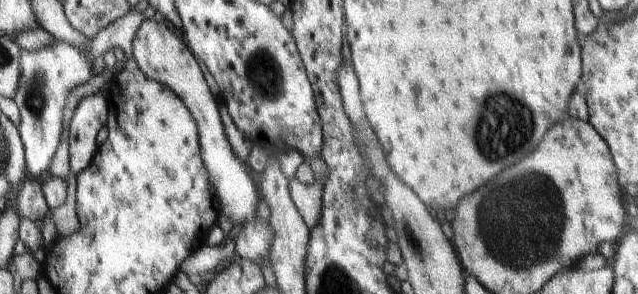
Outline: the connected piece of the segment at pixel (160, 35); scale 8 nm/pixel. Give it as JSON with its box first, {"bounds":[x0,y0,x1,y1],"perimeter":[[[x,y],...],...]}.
{"bounds":[133,19,274,266],"perimeter":[[[145,19],[135,33],[133,39],[133,57],[139,70],[149,78],[165,84],[169,90],[173,90],[181,99],[181,102],[189,108],[197,132],[199,132],[199,144],[201,144],[201,158],[205,164],[205,170],[209,172],[209,180],[213,184],[215,196],[219,200],[220,213],[231,218],[231,224],[239,228],[239,234],[235,236],[235,250],[239,256],[261,266],[269,262],[269,250],[274,240],[273,228],[267,220],[261,220],[257,216],[257,202],[259,202],[259,190],[257,182],[253,180],[253,174],[247,162],[241,162],[233,150],[229,140],[223,132],[223,122],[219,116],[218,98],[214,97],[205,81],[203,72],[195,55],[187,50],[187,46],[171,31],[169,23],[157,22],[154,19]]]}

